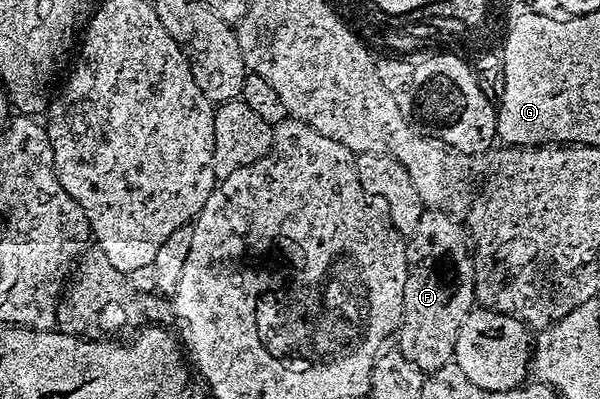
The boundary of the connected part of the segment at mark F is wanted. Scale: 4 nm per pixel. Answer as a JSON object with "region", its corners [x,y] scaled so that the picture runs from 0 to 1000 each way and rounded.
{"region":[[[728,526],[705,529],[693,576],[682,584],[677,602],[680,687],[673,697],[673,777],[660,835],[660,855],[663,852],[660,872],[680,910],[693,915],[708,937],[722,937],[727,927],[733,927],[733,917],[755,905],[760,847],[767,837],[770,810],[777,805],[777,792],[793,772],[785,674],[777,669],[763,672],[758,682],[743,682],[743,662],[737,654],[748,632],[757,632],[763,622],[763,571],[750,551],[755,549],[745,534]]]}

